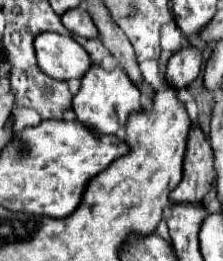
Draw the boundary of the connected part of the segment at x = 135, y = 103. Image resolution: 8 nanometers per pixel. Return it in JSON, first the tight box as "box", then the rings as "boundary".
{"box":[73,64,141,136],"boundary":[[[93,64],[83,76],[79,92],[73,96],[73,112],[77,114],[77,120],[95,136],[115,136],[117,130],[127,122],[127,116],[141,110],[141,92],[119,66],[111,72],[105,72],[101,66]]]}

